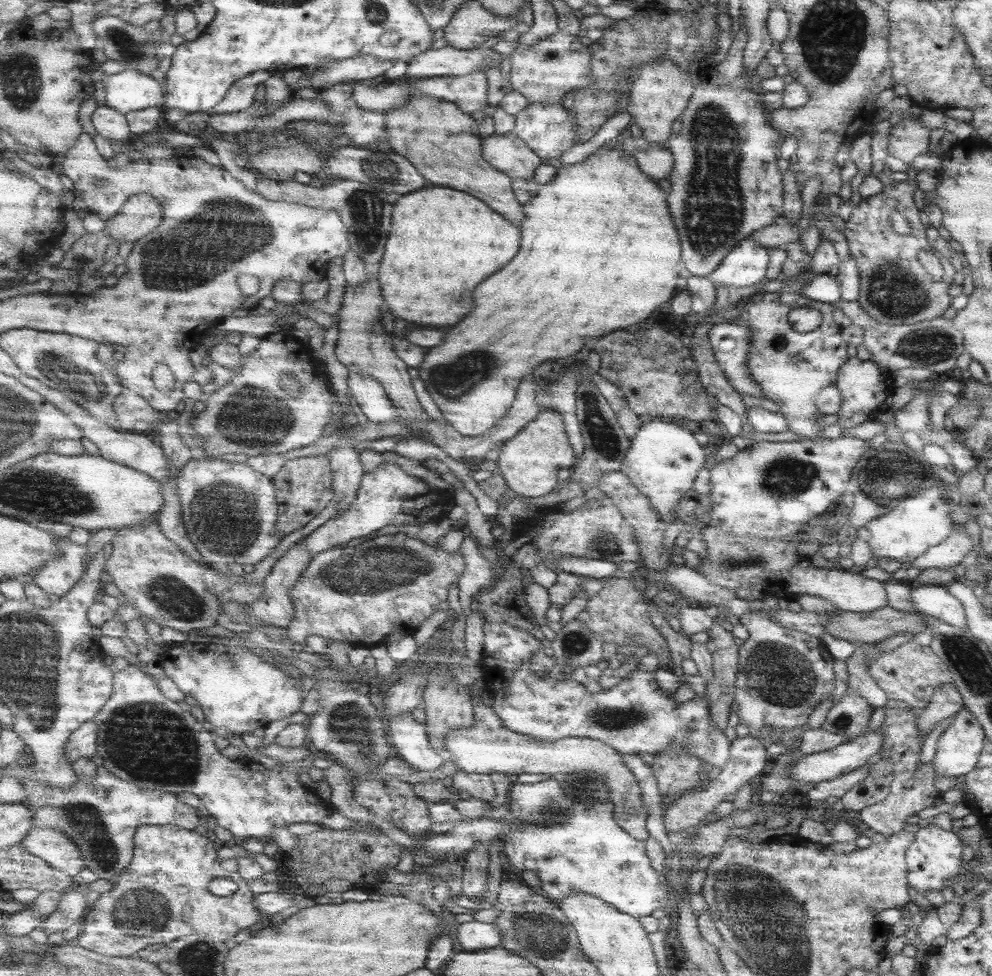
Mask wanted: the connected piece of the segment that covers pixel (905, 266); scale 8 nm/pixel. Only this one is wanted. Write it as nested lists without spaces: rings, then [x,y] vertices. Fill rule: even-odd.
[[[905,180],[899,184],[889,184],[883,186],[879,194],[863,198],[857,206],[857,210],[853,210],[845,222],[845,238],[849,244],[849,254],[857,264],[857,272],[859,272],[859,306],[865,310],[865,314],[875,320],[877,324],[887,324],[887,326],[897,326],[897,324],[919,324],[925,320],[935,320],[935,318],[943,318],[945,310],[951,308],[951,296],[947,296],[947,288],[953,282],[953,270],[945,270],[943,272],[943,280],[941,282],[933,282],[931,276],[921,268],[921,264],[917,262],[917,252],[919,250],[933,250],[933,246],[927,242],[925,238],[925,230],[919,222],[919,210],[913,204],[913,194],[917,190],[917,182],[913,180]],[[893,212],[901,212],[911,226],[911,232],[907,236],[897,234],[891,224],[889,224],[889,216]]]

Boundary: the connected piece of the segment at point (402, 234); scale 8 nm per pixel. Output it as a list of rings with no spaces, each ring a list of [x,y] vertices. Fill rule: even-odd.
[[[427,188],[403,196],[395,204],[393,232],[387,240],[383,264],[379,270],[379,282],[393,316],[421,326],[453,326],[461,322],[469,312],[455,312],[455,296],[467,294],[471,302],[473,292],[481,282],[499,272],[521,248],[521,228],[503,218],[483,200],[453,190],[453,188]]]

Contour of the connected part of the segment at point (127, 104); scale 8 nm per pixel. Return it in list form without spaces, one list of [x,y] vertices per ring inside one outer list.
[[[123,70],[109,78],[107,108],[113,108],[125,116],[129,112],[143,112],[147,108],[165,110],[165,100],[165,86],[137,70]]]

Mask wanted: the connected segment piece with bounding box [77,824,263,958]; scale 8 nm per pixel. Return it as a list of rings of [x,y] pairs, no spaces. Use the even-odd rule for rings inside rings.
[[[141,826],[135,834],[133,864],[125,874],[111,880],[115,882],[113,890],[101,894],[99,902],[89,908],[77,944],[109,958],[135,958],[151,944],[171,944],[191,934],[215,936],[227,942],[237,932],[259,924],[263,914],[253,906],[255,888],[223,868],[219,846],[211,834],[201,836],[177,826]],[[219,878],[239,882],[237,894],[213,894],[211,884]]]

